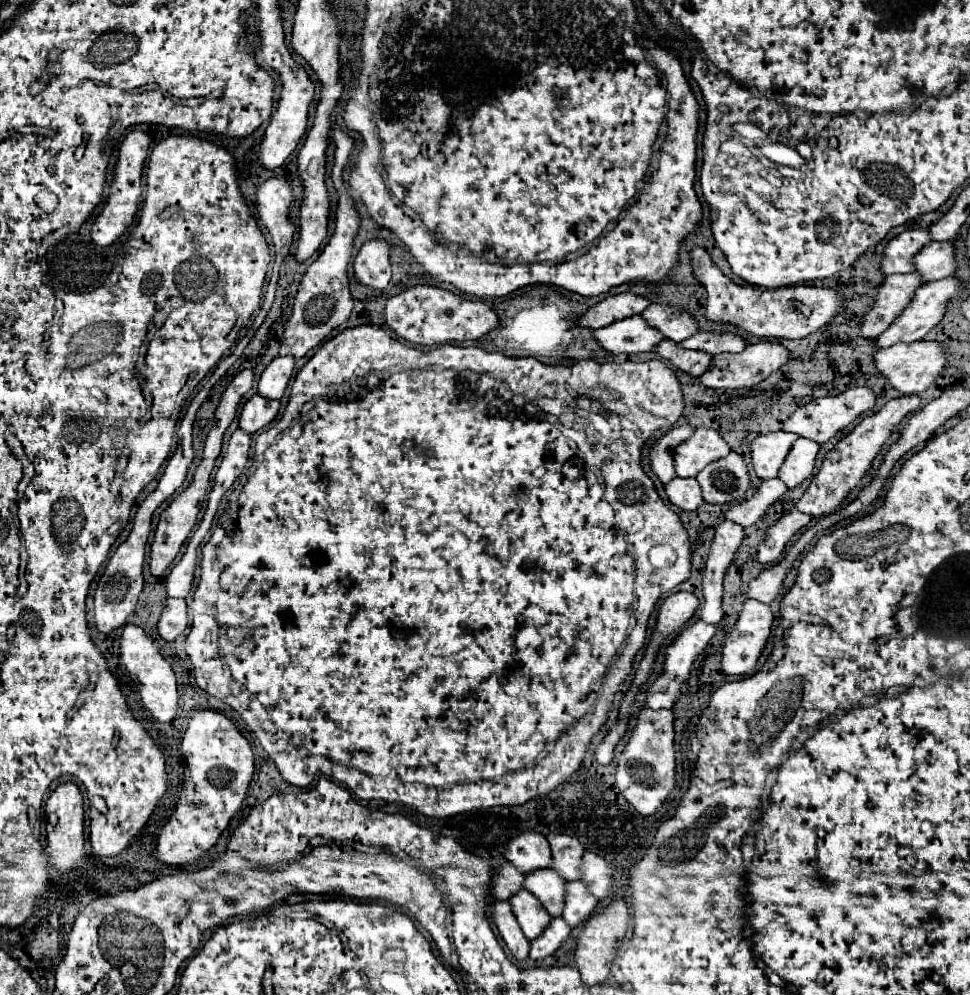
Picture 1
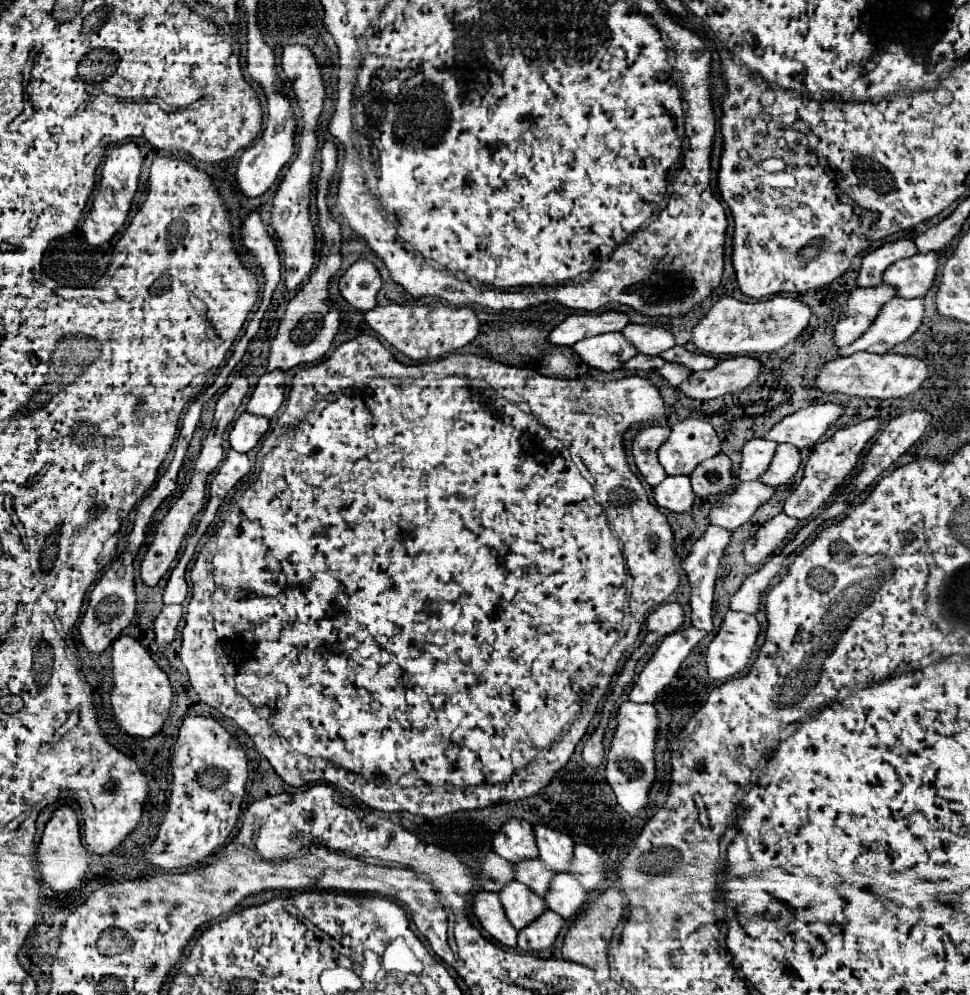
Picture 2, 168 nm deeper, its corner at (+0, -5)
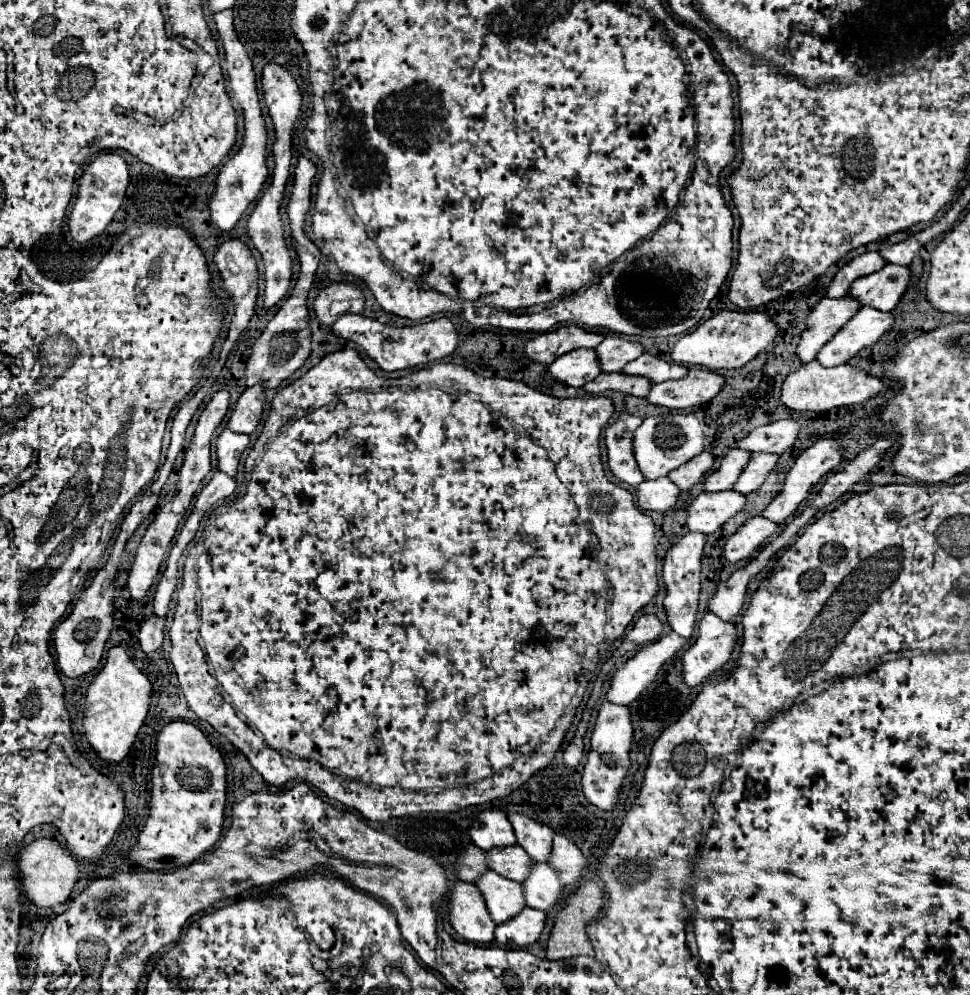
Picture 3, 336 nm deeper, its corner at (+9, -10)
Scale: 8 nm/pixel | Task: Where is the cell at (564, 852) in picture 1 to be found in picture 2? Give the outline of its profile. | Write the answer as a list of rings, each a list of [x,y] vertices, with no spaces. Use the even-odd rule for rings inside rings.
[[[534,827],[536,831],[536,841],[538,841],[538,849],[540,849],[540,859],[556,873],[556,871],[570,871],[570,863],[572,863],[572,849],[574,849],[574,841],[550,827]]]

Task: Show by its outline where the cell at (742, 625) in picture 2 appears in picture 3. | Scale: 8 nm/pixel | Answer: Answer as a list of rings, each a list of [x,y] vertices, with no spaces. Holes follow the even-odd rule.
[[[707,612],[697,626],[693,646],[687,648],[681,658],[683,682],[687,686],[697,686],[719,670],[731,658],[735,640],[735,626]]]

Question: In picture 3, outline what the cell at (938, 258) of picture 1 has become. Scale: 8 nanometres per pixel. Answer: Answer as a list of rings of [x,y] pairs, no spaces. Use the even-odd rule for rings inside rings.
[[[887,264],[879,272],[871,276],[863,276],[851,284],[851,298],[855,298],[861,306],[871,306],[881,312],[891,312],[901,300],[903,292],[911,282],[911,274],[907,266]]]

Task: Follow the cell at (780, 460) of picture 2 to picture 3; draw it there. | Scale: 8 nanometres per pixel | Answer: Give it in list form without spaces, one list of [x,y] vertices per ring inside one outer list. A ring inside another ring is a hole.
[[[765,452],[751,454],[747,468],[743,468],[743,474],[733,484],[733,490],[741,492],[741,494],[755,492],[763,484],[763,480],[767,478],[767,474],[773,470],[777,460],[779,460],[779,456],[775,456],[775,454],[765,454]]]

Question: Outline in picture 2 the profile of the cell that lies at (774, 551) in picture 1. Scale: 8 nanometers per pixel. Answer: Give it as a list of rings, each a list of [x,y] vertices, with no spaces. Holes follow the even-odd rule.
[[[784,513],[776,515],[768,523],[764,523],[754,537],[750,537],[744,545],[744,557],[748,565],[764,563],[782,543],[784,539],[798,527],[798,519],[792,519]]]

